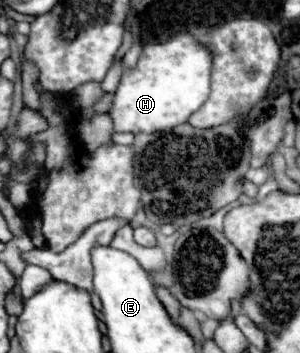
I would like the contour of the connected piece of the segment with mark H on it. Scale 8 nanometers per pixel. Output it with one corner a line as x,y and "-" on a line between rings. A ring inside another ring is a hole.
173,34
167,42
145,42
141,56
131,70
123,70
121,82
113,94
113,106
107,112
113,120
113,132
131,132
131,134
153,134
159,130
169,130
173,126
185,124
189,116
203,106
209,98
209,78
211,78
211,52
195,40
191,34

